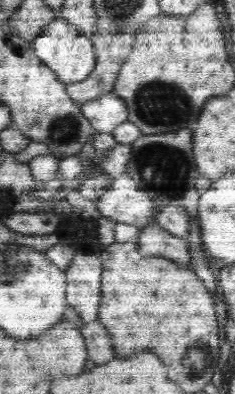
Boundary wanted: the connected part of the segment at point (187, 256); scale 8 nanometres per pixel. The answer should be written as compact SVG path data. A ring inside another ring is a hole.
M147 224L140 227L136 239L139 240L139 250L143 255L167 256L177 265L191 266L191 253L187 248L187 237L173 235L156 224Z

